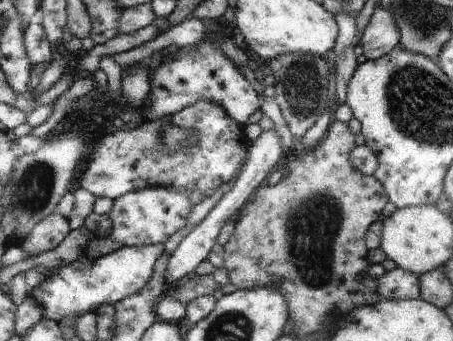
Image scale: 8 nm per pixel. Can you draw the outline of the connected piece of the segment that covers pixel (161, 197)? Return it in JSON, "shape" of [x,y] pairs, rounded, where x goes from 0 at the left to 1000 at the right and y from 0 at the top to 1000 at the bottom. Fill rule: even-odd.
{"shape":[[[327,545],[291,560],[252,589],[249,613],[236,628],[252,657],[241,698],[269,713],[272,724],[362,716],[380,686],[415,657],[413,628],[424,628],[424,610],[428,598],[419,592],[419,563],[411,557]]]}

